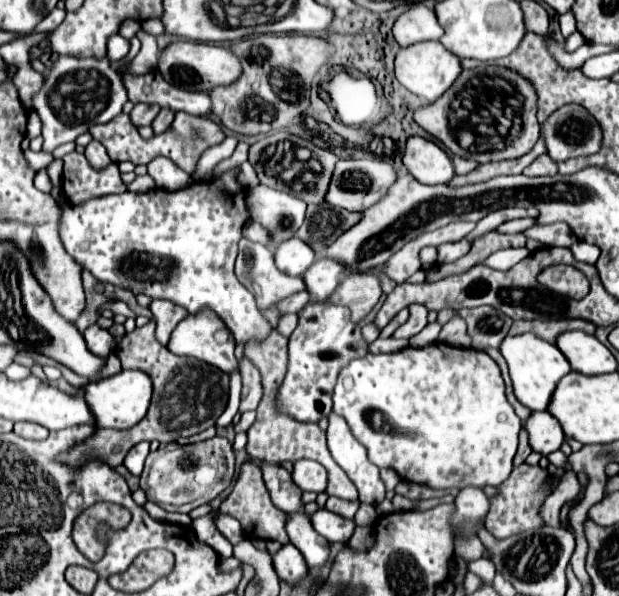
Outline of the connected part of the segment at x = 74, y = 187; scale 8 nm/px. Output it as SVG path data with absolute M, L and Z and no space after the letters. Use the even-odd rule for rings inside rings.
M70 152L64 156L62 194L70 204L82 204L98 196L122 192L126 192L126 186L120 180L120 172L114 162L106 170L92 170L84 154Z

